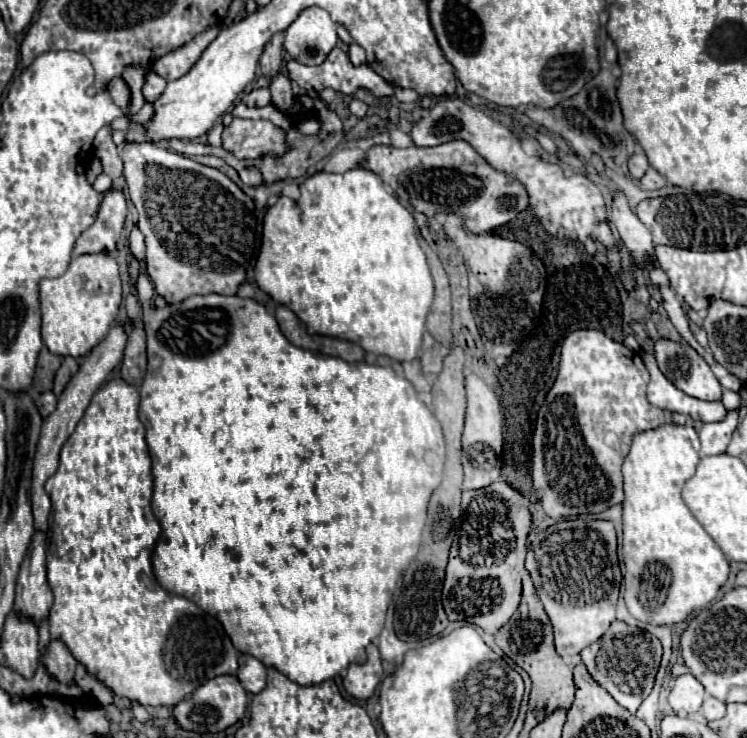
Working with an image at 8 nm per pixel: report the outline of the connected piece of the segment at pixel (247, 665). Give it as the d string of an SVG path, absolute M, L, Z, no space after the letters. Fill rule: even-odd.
M241 654L237 678L243 684L243 688L247 688L247 692L259 694L267 684L267 670L257 658L249 654Z

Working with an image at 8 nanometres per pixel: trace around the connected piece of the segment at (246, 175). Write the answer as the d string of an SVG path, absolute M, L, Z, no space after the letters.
M245 168L245 172L239 172L239 176L241 176L241 180L247 184L247 186L253 186L253 188L257 188L257 186L261 186L263 184L263 180L261 180L261 172L257 170L257 168Z

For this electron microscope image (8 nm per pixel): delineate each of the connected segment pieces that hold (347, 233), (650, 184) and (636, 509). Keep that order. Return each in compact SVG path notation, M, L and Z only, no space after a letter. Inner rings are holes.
M353 168L353 170L343 172L343 174L317 172L315 176L307 178L301 184L301 198L297 202L293 202L287 196L279 196L279 200L267 210L267 214L263 218L263 230L265 230L265 248L261 248L259 258L257 258L257 264L255 264L255 280L257 280L259 288L263 292L267 292L275 302L291 308L305 322L307 332L311 332L311 334L323 334L323 336L331 336L331 338L341 338L341 340L349 340L349 342L359 344L365 352L373 352L377 356L383 354L383 356L389 356L389 358L393 358L397 362L411 362L411 360L415 360L419 356L419 348L421 348L421 340L423 340L423 328L425 328L425 318L427 318L427 312L429 312L431 302L433 302L433 280L431 280L431 274L429 274L429 266L427 266L427 260L425 260L425 252L421 250L421 246L419 246L419 242L417 242L417 238L413 234L413 230L415 230L413 216L407 212L407 208L403 208L397 202L397 198L389 192L389 188L383 184L383 180L375 172L363 170L363 168ZM299 218L301 218L303 234L305 234L305 244L303 244L305 248L299 254L265 254L265 248L267 248L267 252L277 252L277 248L297 248L297 232L301 232Z
M649 168L645 172L645 176L641 178L641 188L643 190L657 190L657 188L663 188L665 184L667 184L665 178L657 170L653 170L653 168Z
M663 424L633 438L623 462L625 500L623 500L623 562L625 562L625 604L629 612L647 624L671 626L687 620L689 614L711 604L729 576L729 562L715 540L703 530L681 498L683 484L695 474L699 462L699 436L695 428Z

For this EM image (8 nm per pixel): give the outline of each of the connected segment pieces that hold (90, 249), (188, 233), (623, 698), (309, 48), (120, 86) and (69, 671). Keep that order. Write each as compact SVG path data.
M117 188L105 192L103 202L99 206L97 218L91 228L87 228L79 240L75 242L75 256L81 254L95 254L95 252L109 252L115 248L117 240L123 234L123 224L127 216L127 200L125 194Z
M155 142L127 144L123 150L123 166L131 202L139 212L137 226L145 236L147 274L153 280L157 294L163 296L167 304L181 304L193 294L215 292L235 296L237 288L245 282L245 266L249 266L257 250L257 218L253 200L223 172L193 162L183 154L169 152Z
M615 620L611 628L601 636L597 648L585 648L581 652L583 664L587 666L589 674L631 714L635 714L641 702L651 694L661 656L661 642L653 634L627 626L619 620Z
M317 6L305 8L285 30L285 50L301 64L321 64L337 44L337 26Z
M115 78L109 82L109 88L111 88L111 96L113 100L123 108L127 110L127 104L129 104L129 88L125 86L125 82L121 78Z
M51 642L47 646L47 654L45 658L41 658L47 672L59 680L61 684L67 684L67 686L73 686L75 680L75 666L77 666L77 660L71 656L71 652L65 648L65 644L61 642Z

